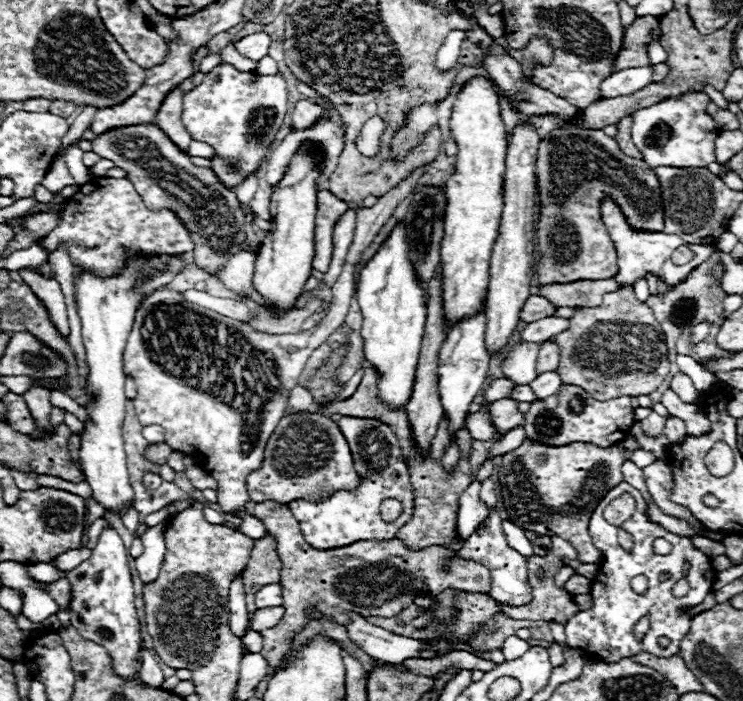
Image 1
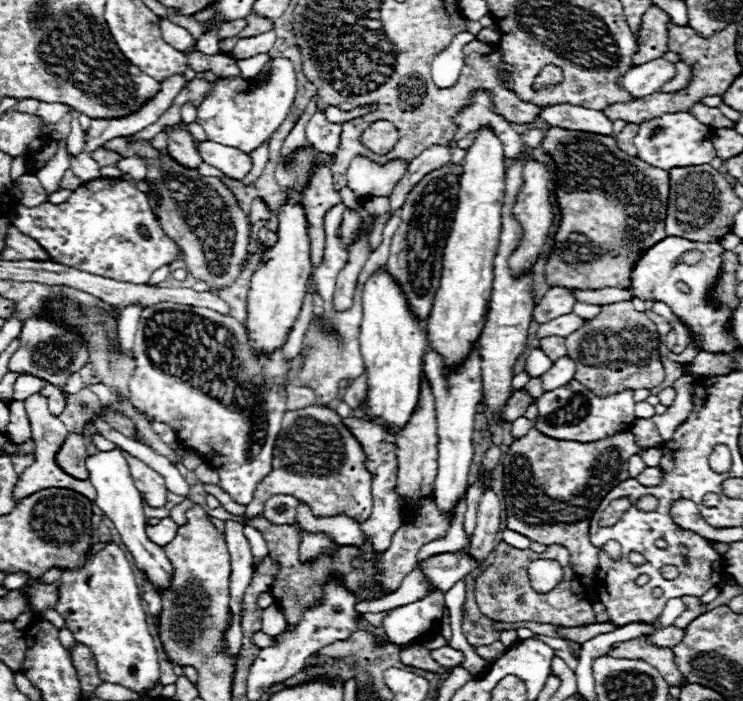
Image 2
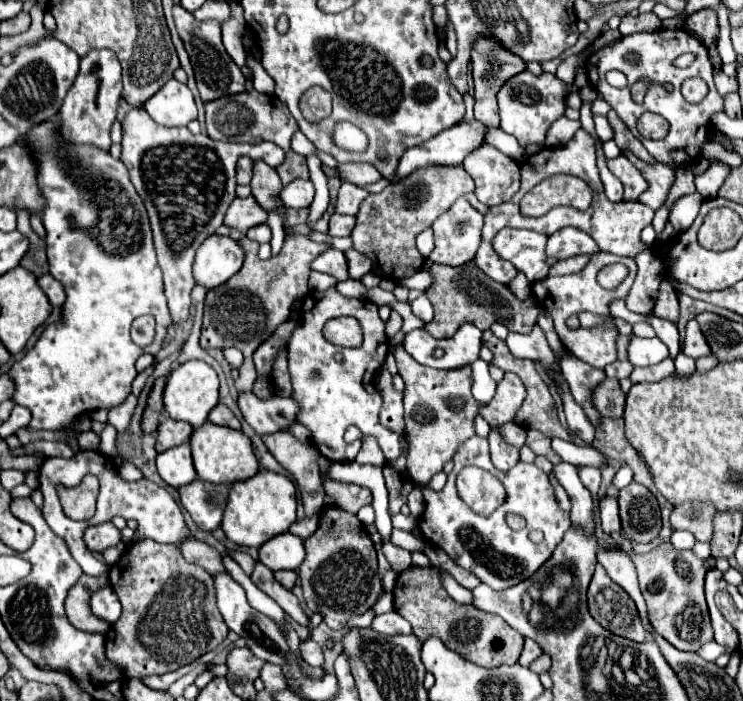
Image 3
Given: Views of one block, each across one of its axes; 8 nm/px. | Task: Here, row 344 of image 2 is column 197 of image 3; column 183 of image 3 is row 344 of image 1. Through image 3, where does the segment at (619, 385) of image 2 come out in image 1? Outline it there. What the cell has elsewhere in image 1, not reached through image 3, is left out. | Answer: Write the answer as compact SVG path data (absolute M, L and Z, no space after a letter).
M620 286L616 292L604 294L602 304L596 308L576 308L574 316L570 316L568 322L570 322L568 330L550 338L560 348L560 362L558 362L556 372L560 374L562 384L580 386L590 396L596 396L598 400L610 400L616 396L650 394L658 390L658 386L664 382L670 368L666 336L662 332L662 326L654 318L652 308L646 302L636 300L632 286Z

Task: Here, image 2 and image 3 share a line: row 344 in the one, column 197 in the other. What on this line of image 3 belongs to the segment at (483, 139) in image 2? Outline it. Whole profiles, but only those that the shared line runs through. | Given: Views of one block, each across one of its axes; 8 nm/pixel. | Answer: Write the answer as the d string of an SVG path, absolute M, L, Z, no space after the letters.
M206 422L192 432L190 446L192 446L192 458L194 458L194 466L196 466L200 480L214 482L214 484L216 482L234 484L240 480L248 480L250 476L258 472L258 460L252 450L252 442L244 432Z

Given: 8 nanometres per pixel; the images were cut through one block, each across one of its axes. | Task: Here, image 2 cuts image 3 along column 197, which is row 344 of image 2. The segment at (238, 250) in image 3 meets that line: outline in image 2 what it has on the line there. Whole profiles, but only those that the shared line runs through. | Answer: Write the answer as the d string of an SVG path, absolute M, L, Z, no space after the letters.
M290 198L278 210L278 242L272 248L262 252L262 260L254 270L250 292L248 292L248 322L246 330L252 346L266 352L282 346L286 336L296 322L304 294L308 292L308 278L312 274L310 262L310 238L308 238L308 220L300 198Z

